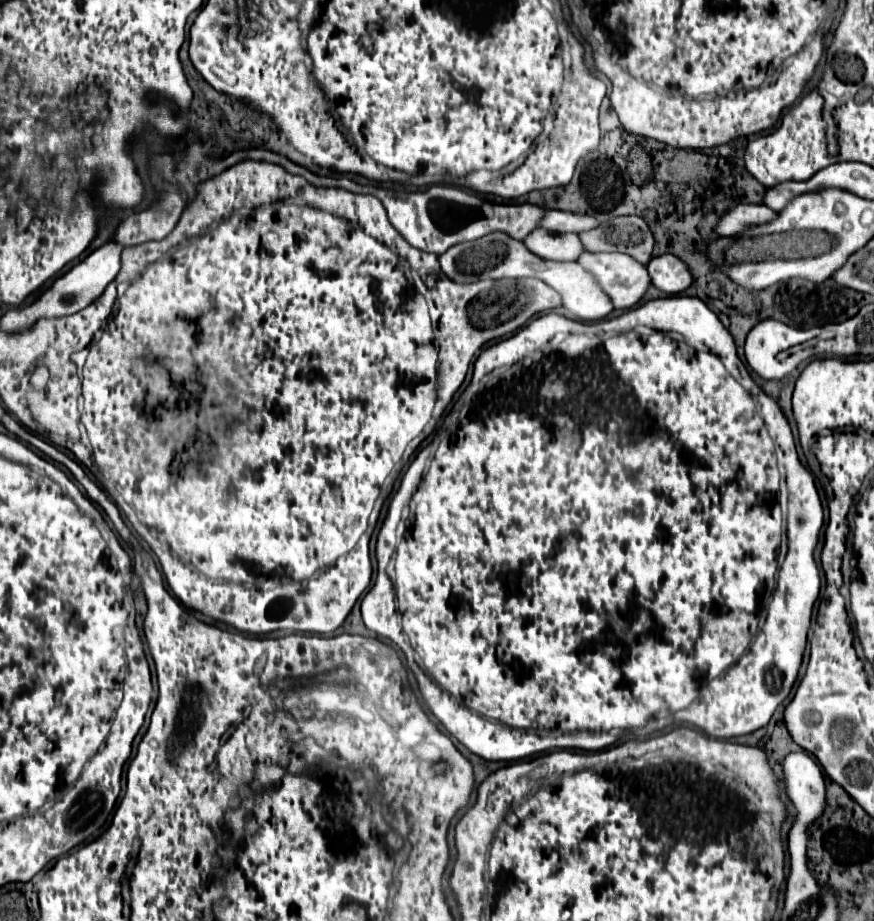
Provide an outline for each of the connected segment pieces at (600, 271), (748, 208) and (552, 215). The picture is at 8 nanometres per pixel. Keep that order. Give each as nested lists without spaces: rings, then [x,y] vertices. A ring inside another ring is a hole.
[[[586,252],[578,258],[586,270],[590,270],[606,294],[612,298],[614,308],[626,310],[640,302],[640,298],[650,288],[652,280],[644,264],[636,262],[628,254],[612,252],[612,254],[592,254]]]
[[[740,204],[728,210],[726,218],[718,222],[716,232],[720,236],[738,236],[742,230],[750,226],[760,226],[768,224],[774,218],[778,218],[778,212],[770,210],[766,204]]]
[[[546,210],[546,216],[540,222],[540,226],[546,230],[552,230],[552,232],[586,232],[586,230],[598,228],[600,222],[588,214]]]

